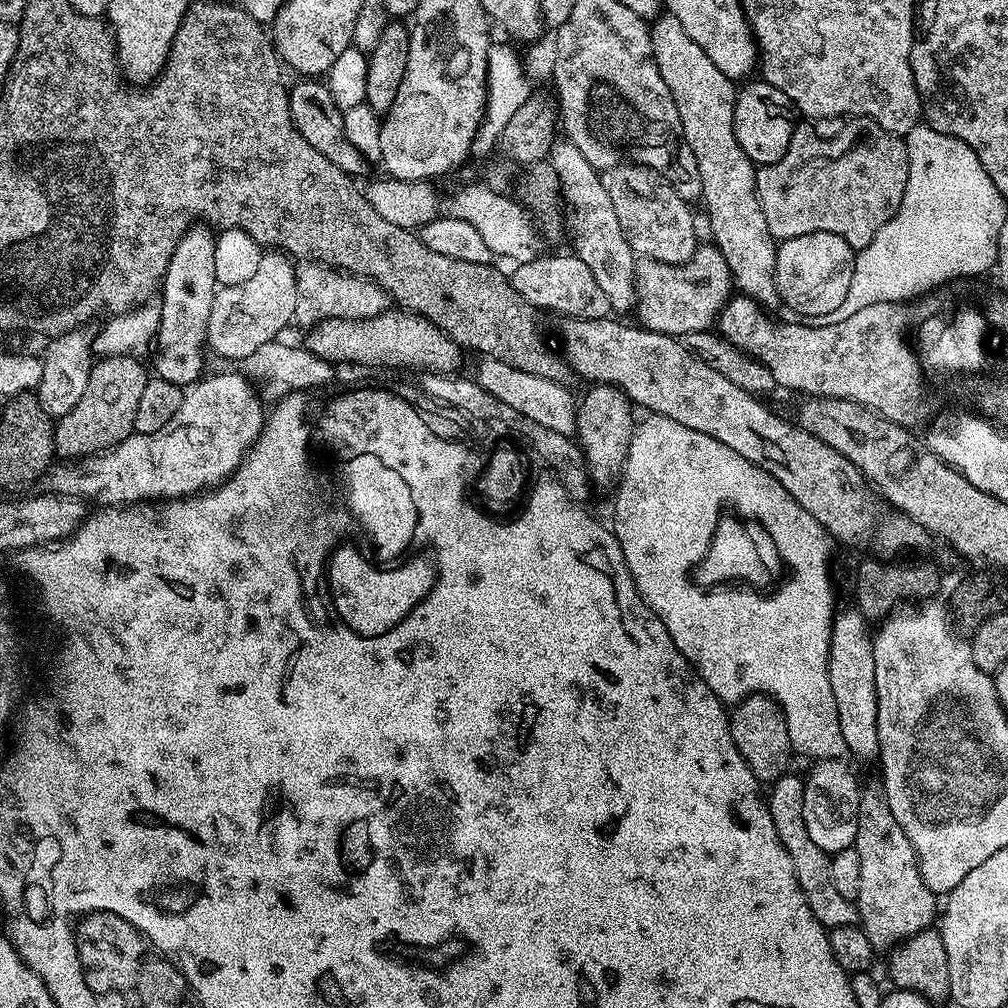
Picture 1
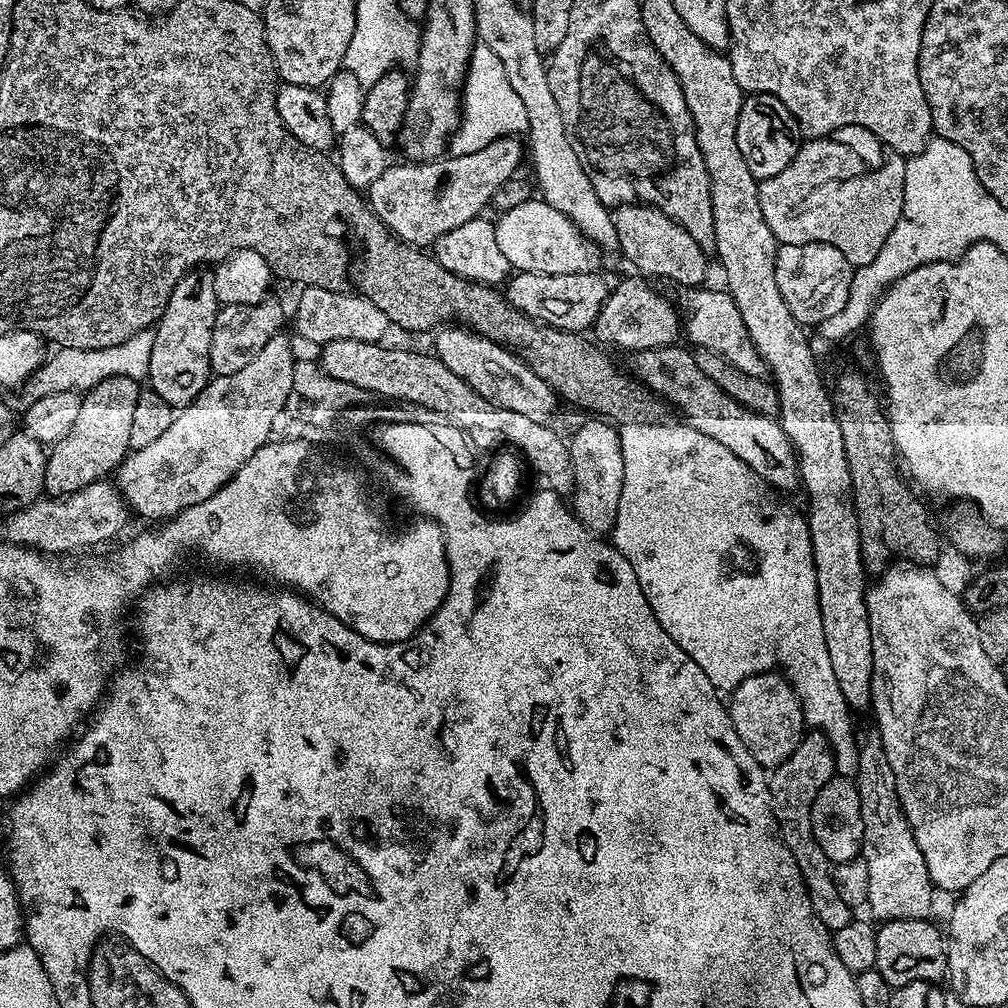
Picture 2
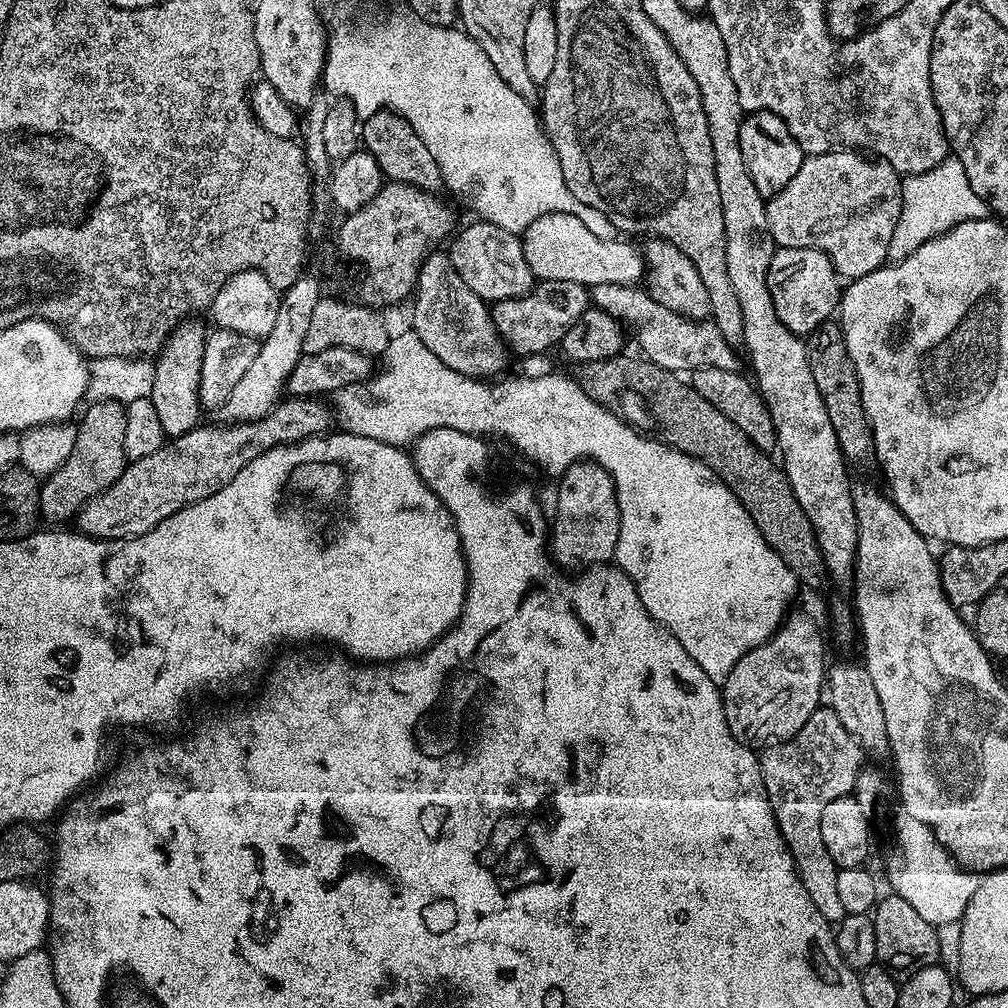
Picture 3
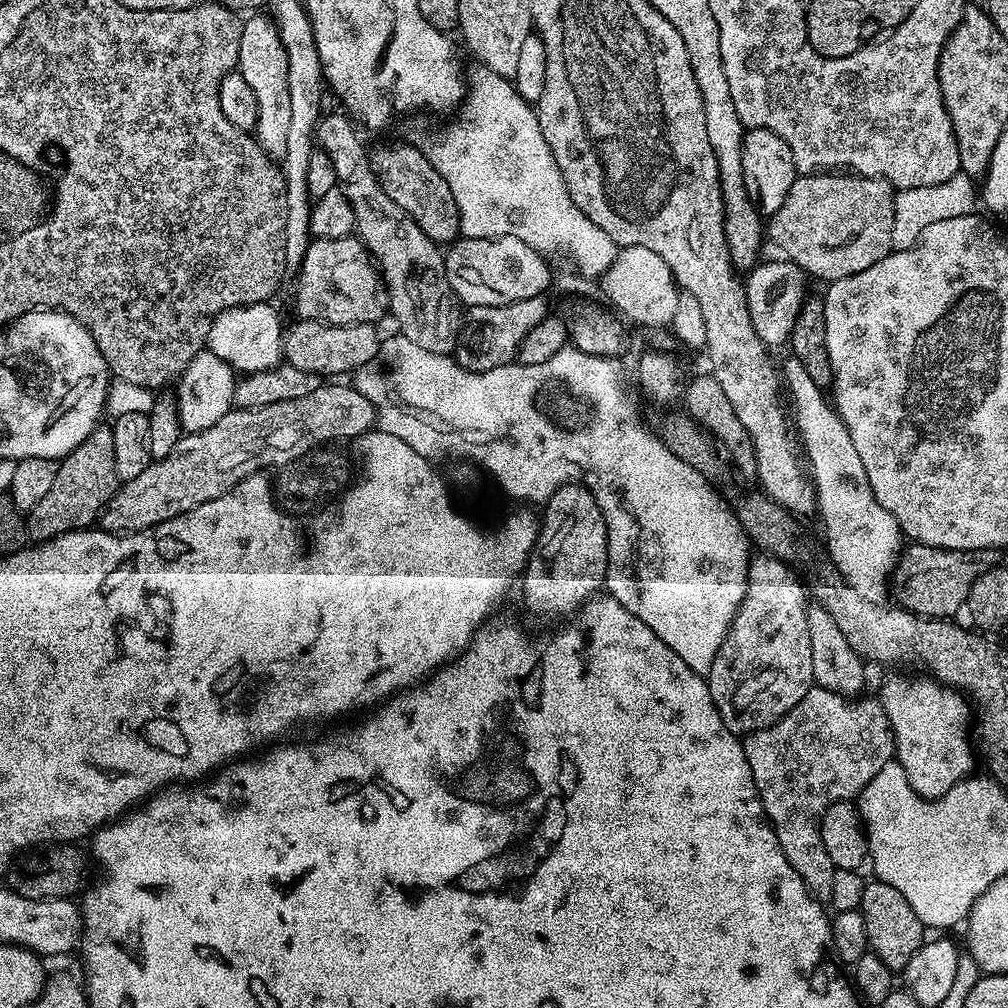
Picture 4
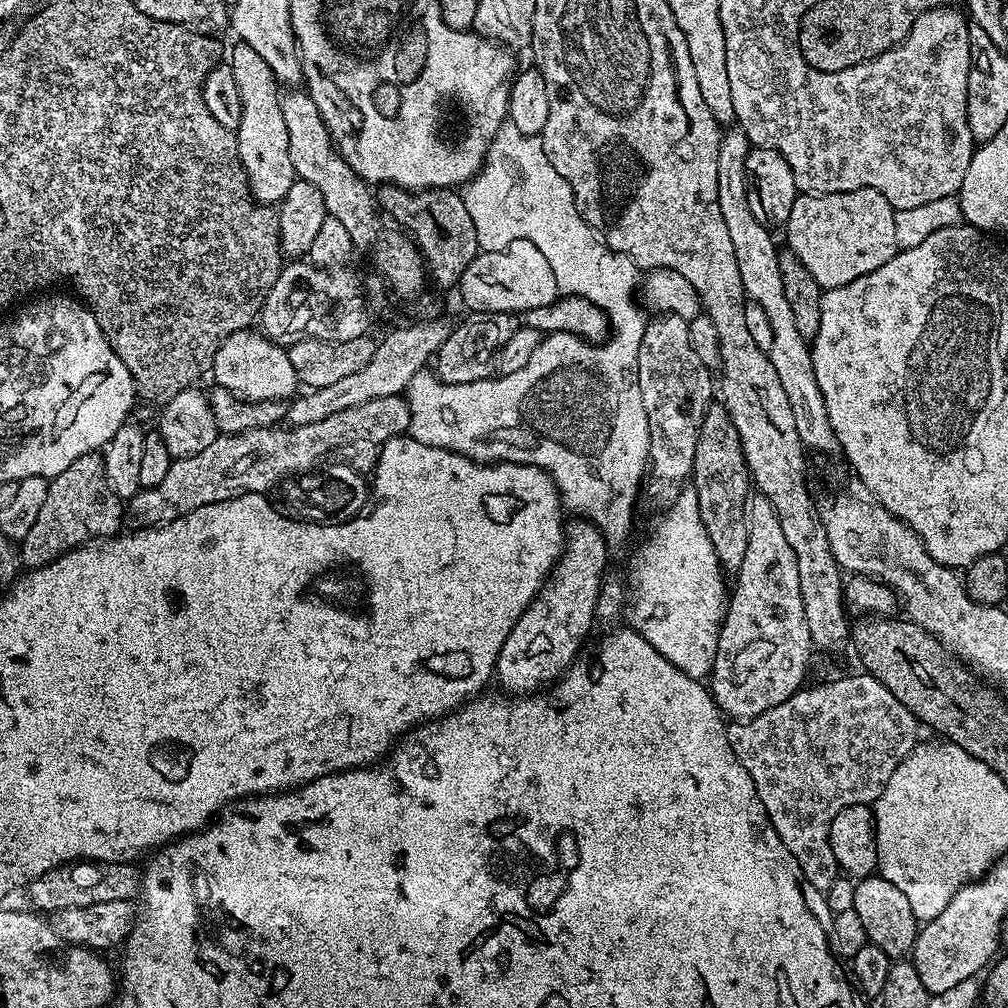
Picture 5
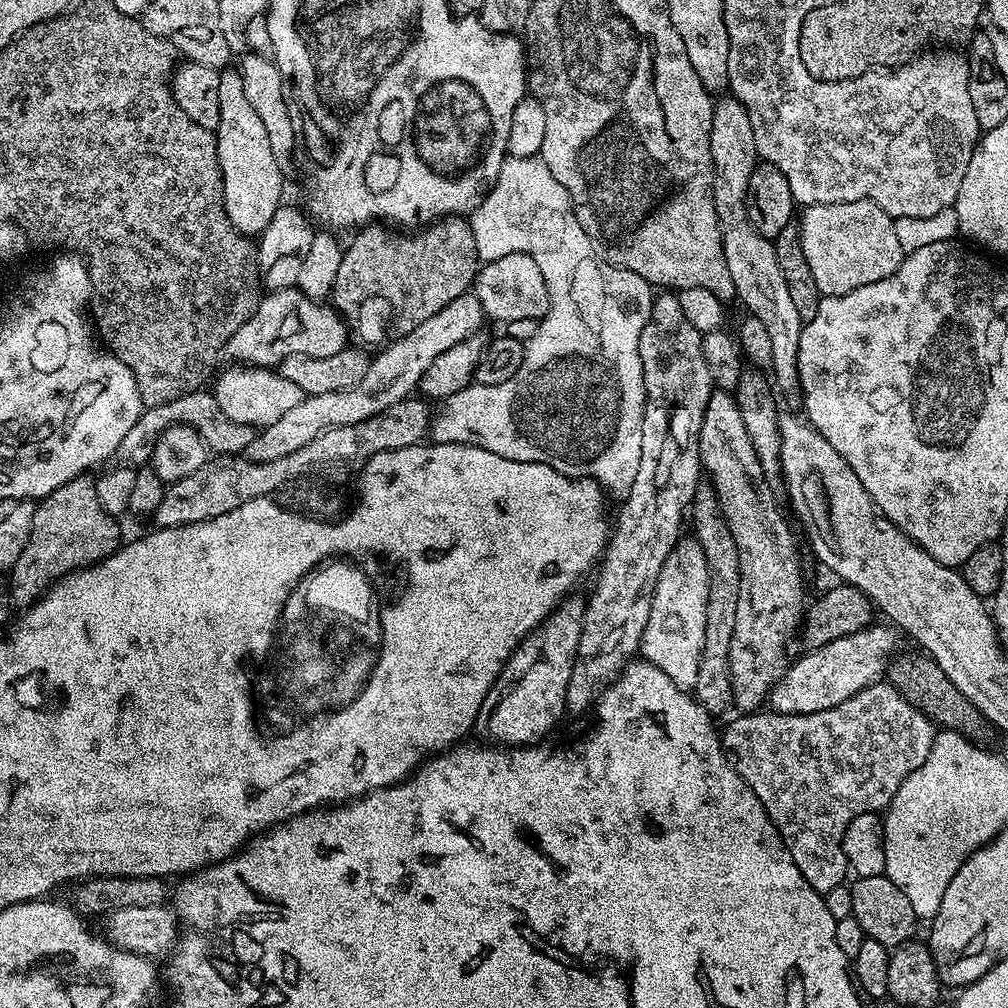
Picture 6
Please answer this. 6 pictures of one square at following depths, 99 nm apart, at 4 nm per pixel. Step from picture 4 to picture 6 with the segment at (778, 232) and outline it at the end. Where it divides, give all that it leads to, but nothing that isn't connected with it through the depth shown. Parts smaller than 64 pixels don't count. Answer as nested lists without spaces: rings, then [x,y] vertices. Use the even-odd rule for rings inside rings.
[[[869,200],[858,202],[834,202],[833,204],[810,204],[799,213],[798,227],[802,254],[806,254],[806,262],[810,266],[810,274],[814,274],[814,286],[818,286],[821,297],[850,294],[850,290],[858,290],[858,286],[870,286],[870,282],[878,282],[882,278],[890,278],[894,270],[900,268],[905,252],[894,235],[894,219]]]

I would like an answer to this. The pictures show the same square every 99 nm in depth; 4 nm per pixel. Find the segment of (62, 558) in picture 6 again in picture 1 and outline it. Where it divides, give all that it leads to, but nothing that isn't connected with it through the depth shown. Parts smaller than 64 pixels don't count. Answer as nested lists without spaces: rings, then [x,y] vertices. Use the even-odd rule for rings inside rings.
[[[135,355],[106,356],[97,359],[92,366],[92,373],[86,382],[86,390],[82,390],[82,398],[74,402],[74,410],[59,417],[54,424],[55,455],[68,462],[76,462],[85,456],[95,456],[97,452],[107,452],[118,442],[136,431],[134,417],[138,414],[138,402],[142,399],[142,390],[146,390],[146,382],[150,372],[144,369],[143,359]]]

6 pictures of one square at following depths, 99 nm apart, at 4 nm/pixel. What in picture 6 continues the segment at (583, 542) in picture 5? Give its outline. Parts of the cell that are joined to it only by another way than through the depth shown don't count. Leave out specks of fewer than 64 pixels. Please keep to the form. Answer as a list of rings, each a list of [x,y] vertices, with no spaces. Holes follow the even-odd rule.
[[[569,595],[560,601],[556,608],[535,630],[528,633],[512,652],[504,668],[498,674],[490,694],[480,707],[478,717],[478,728],[481,728],[492,741],[500,746],[532,746],[540,740],[556,724],[560,715],[565,715],[566,705],[564,695],[570,686],[570,674],[574,670],[574,662],[578,654],[578,638],[582,638],[582,622],[584,621],[584,605],[586,603],[583,595]]]

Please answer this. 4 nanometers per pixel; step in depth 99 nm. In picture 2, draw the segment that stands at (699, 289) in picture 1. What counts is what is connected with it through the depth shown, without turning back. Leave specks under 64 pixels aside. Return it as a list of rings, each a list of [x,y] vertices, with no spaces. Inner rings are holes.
[[[636,278],[640,280],[624,280],[617,288],[613,287],[609,291],[608,296],[604,300],[604,308],[598,314],[594,325],[595,339],[601,345],[617,344],[620,348],[632,348],[631,350],[641,352],[646,348],[662,348],[673,343],[672,340],[682,328],[681,321],[676,321],[676,308],[664,296],[659,296],[654,289],[651,288],[649,281],[644,278]]]

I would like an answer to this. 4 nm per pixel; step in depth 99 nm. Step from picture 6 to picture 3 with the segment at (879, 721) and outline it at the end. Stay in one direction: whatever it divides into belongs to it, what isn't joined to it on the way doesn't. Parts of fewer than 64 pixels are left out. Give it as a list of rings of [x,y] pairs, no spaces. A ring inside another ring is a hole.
[[[821,706],[812,711],[810,718],[806,718],[806,724],[796,734],[788,740],[781,740],[779,744],[767,745],[759,753],[758,759],[762,770],[762,782],[766,786],[766,794],[776,825],[790,850],[798,878],[802,886],[806,886],[806,894],[810,894],[810,902],[818,906],[818,914],[822,914],[822,918],[826,918],[829,922],[838,922],[846,913],[838,895],[836,863],[834,858],[830,858],[822,842],[820,819],[828,800],[833,796],[847,796],[857,787],[856,779],[862,776],[860,763],[866,760],[866,753],[858,746],[858,742],[854,742],[854,738],[850,738],[850,734],[846,734],[846,726],[838,722],[838,714],[834,714],[834,710],[830,707]]]

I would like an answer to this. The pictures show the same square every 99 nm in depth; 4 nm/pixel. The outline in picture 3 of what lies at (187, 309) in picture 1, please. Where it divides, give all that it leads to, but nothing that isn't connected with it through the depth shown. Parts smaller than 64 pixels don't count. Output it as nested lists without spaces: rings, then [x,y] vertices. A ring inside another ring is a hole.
[[[189,318],[183,320],[181,324],[168,336],[168,341],[160,347],[158,355],[155,357],[154,384],[150,399],[154,402],[154,410],[158,410],[158,422],[162,424],[165,437],[175,438],[186,434],[190,429],[197,427],[196,420],[202,413],[200,402],[200,374],[202,366],[202,354],[204,353],[204,341],[206,339],[206,328],[199,324],[199,319]]]

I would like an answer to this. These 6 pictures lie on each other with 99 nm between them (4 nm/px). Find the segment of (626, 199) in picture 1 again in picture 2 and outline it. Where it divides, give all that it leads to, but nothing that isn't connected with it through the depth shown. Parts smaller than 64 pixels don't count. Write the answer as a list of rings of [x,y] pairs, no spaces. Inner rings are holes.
[[[627,203],[619,205],[613,211],[613,220],[617,230],[617,242],[619,251],[624,252],[624,256],[637,268],[637,273],[643,274],[645,277],[661,276],[664,280],[673,280],[676,284],[696,284],[692,286],[700,286],[704,280],[704,271],[707,270],[708,264],[704,261],[706,256],[705,249],[701,248],[698,242],[694,242],[694,238],[690,238],[690,234],[686,234],[686,230],[680,224],[676,224],[664,212],[656,210],[652,205],[641,205]]]

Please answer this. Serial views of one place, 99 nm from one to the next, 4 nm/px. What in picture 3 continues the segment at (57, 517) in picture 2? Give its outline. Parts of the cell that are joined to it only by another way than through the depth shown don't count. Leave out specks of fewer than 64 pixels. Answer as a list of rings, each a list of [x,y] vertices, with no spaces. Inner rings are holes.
[[[284,398],[257,420],[224,422],[221,423],[221,428],[197,426],[186,434],[169,439],[158,450],[154,450],[154,454],[131,461],[109,488],[84,503],[78,513],[79,531],[85,536],[93,536],[95,540],[130,540],[133,536],[141,536],[154,530],[154,526],[170,518],[170,514],[178,514],[178,510],[187,508],[189,504],[202,502],[202,498],[210,498],[210,494],[218,494],[218,490],[230,483],[234,474],[238,474],[238,470],[246,466],[246,462],[258,458],[258,454],[278,444],[295,444],[298,440],[327,433],[330,428],[328,412],[320,403],[316,398]]]

